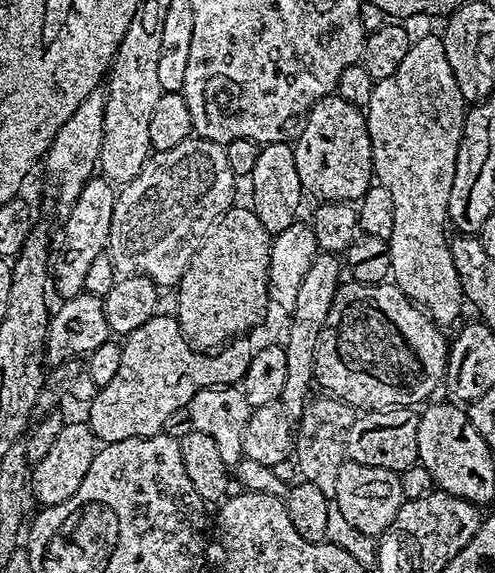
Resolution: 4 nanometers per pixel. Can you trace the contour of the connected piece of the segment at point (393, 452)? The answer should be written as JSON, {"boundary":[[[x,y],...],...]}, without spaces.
{"boundary":[[[408,407],[383,408],[380,410],[365,410],[354,415],[353,420],[341,433],[339,441],[340,451],[345,451],[344,459],[351,464],[375,466],[388,472],[402,473],[412,464],[418,463],[417,459],[417,416],[409,413]]]}

